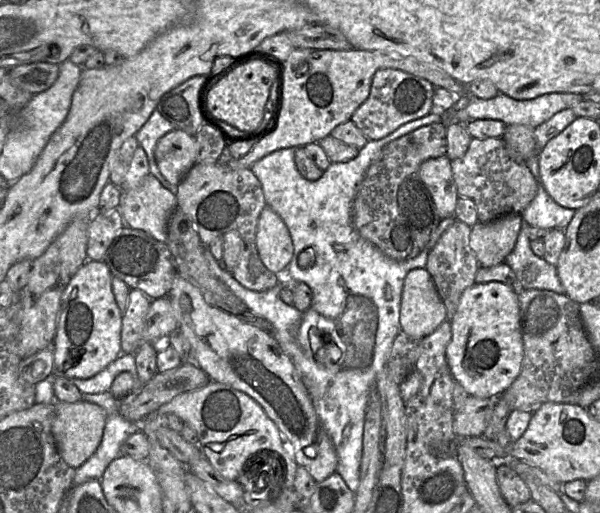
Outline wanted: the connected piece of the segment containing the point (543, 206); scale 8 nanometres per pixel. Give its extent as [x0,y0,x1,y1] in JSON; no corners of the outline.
[521,156,576,229]

